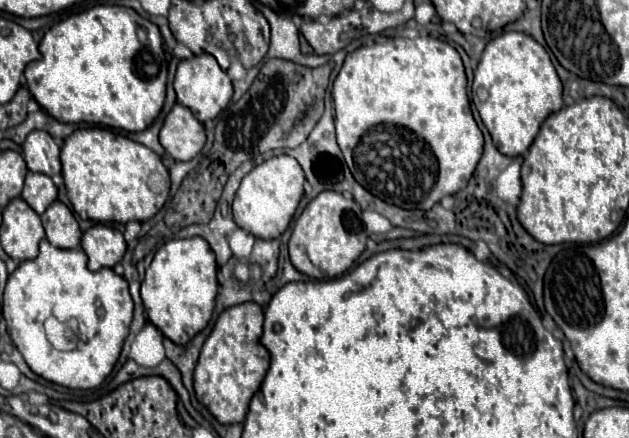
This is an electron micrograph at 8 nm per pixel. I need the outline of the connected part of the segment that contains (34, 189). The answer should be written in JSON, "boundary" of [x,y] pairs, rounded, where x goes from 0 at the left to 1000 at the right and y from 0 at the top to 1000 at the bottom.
{"boundary":[[[45,393],[38,434],[35,434],[35,452],[45,461],[45,470],[57,489],[70,489],[70,479],[89,457],[89,425],[83,406],[76,406],[73,397]]]}

